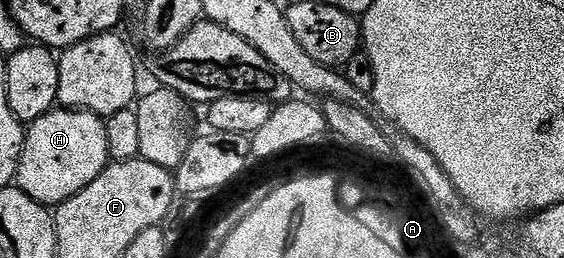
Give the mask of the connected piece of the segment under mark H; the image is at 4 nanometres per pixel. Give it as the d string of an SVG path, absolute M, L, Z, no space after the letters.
M52 109L33 120L25 131L23 152L19 158L17 186L33 201L44 205L58 205L69 197L81 193L85 185L89 185L107 168L109 162L109 145L105 137L106 122L92 111L76 111L74 109Z

